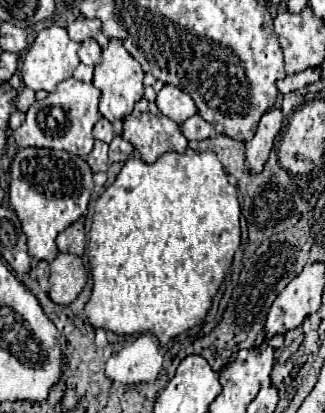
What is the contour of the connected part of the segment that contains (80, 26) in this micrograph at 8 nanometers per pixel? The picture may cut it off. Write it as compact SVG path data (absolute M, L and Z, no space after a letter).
M76 18L68 24L68 34L72 40L82 42L86 38L94 38L102 48L108 46L108 38L100 30L100 20L88 20L88 18Z

